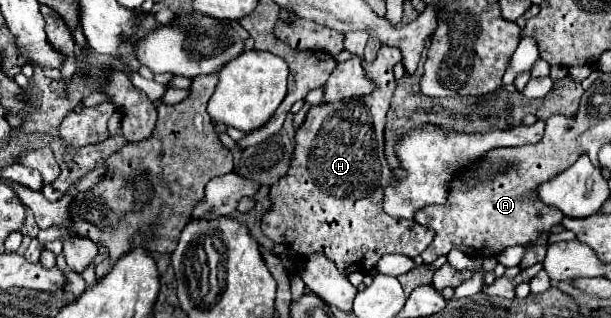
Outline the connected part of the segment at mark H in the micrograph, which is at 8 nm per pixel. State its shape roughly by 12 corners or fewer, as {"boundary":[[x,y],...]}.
{"boundary":[[395,47],[363,98],[313,106],[261,230],[341,274],[419,256],[383,210]]}

